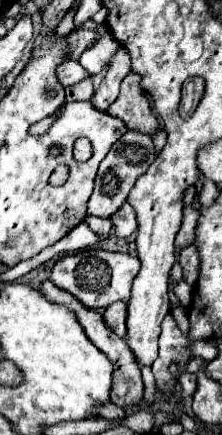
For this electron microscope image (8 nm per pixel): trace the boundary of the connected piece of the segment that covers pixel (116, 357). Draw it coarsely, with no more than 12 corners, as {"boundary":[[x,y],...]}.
{"boundary":[[51,280],[39,290],[75,312],[89,338],[115,366],[113,402],[135,406],[143,396],[139,362],[127,342]]}

